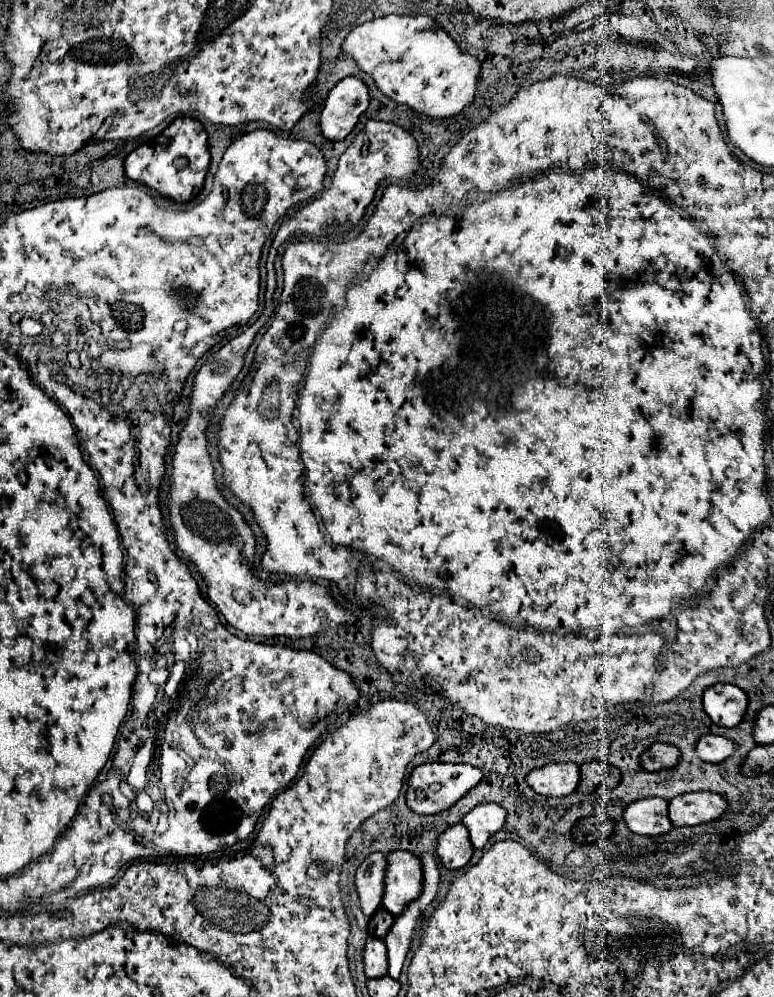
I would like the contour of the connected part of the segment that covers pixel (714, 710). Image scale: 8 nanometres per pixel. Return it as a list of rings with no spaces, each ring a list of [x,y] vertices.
[[[714,684],[704,692],[704,710],[714,724],[734,728],[744,720],[748,708],[746,692],[732,684]]]

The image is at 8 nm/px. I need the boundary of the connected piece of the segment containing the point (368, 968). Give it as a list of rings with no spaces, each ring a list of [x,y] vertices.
[[[368,938],[364,948],[364,972],[368,978],[382,978],[388,974],[386,946],[378,938]]]

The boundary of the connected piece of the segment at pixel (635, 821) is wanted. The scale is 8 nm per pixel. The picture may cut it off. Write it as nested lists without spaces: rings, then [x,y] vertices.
[[[642,798],[624,810],[624,820],[634,834],[662,836],[674,828],[668,818],[668,800]]]

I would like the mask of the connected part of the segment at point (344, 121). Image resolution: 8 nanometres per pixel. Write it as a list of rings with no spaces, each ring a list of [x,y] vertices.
[[[356,76],[340,80],[328,94],[320,114],[320,130],[326,140],[344,140],[368,108],[368,88]]]

